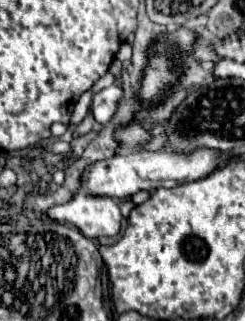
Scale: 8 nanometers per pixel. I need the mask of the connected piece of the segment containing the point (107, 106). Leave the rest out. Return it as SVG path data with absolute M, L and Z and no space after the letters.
M110 86L110 88L104 88L98 94L94 94L90 110L92 110L96 122L100 122L100 124L110 122L118 110L118 102L122 96L124 96L124 92L120 86Z

